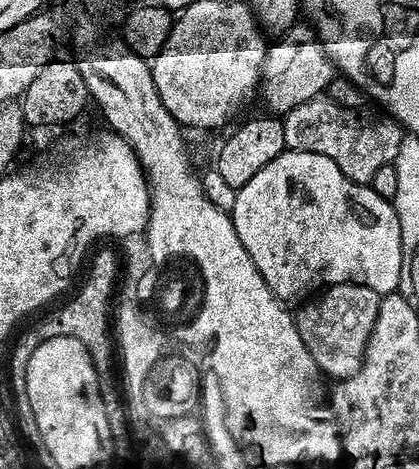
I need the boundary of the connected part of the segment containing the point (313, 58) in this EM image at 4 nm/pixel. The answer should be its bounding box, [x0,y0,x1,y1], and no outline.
[259,21,335,112]

